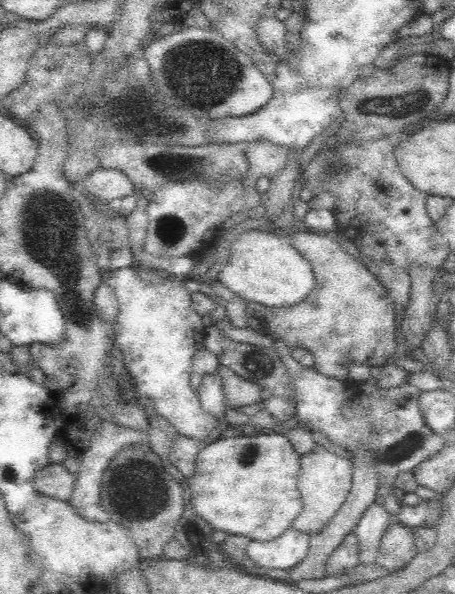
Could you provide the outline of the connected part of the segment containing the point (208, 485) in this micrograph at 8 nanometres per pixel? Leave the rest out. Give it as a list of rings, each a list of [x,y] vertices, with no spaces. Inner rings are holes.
[[[249,435],[249,437],[225,437],[211,441],[195,457],[195,473],[185,479],[185,489],[191,489],[193,511],[203,517],[215,531],[225,531],[255,541],[269,541],[281,537],[285,529],[293,527],[293,521],[303,509],[301,491],[297,489],[299,479],[299,457],[283,435]]]

